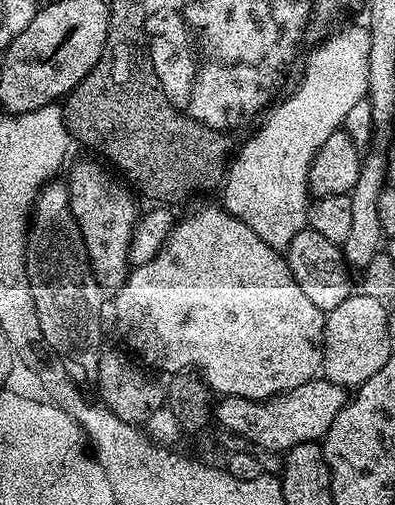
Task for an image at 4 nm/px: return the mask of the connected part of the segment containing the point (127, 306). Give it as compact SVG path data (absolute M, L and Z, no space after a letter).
M221 205L202 206L199 210L192 211L183 222L181 219L168 236L161 252L152 260L148 260L148 264L133 267L127 273L126 281L117 287L115 294L118 295L114 298L114 318L118 321L119 332L126 337L126 342L131 347L126 346L147 367L155 366L158 370L167 370L170 376L197 371L202 381L210 387L215 395L251 398L257 402L264 402L267 398L274 398L292 388L300 388L300 384L319 377L322 369L322 337L324 336L326 314L320 308L316 308L316 304L312 304L312 300L308 300L308 296L304 296L300 284L296 284L296 280L288 268L285 257L275 247L264 244L264 240L260 240L260 236L256 236L256 232L252 232L252 228L248 228L248 224L244 224L244 220L230 214Z

